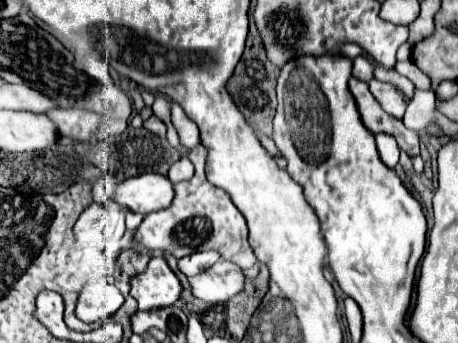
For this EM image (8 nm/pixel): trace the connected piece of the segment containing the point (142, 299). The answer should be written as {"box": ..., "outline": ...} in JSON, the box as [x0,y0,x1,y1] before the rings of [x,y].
{"box":[130,257,182,311],"outline":[[[152,257],[146,271],[132,281],[130,295],[138,301],[142,311],[168,307],[168,303],[176,303],[182,293],[182,285],[166,265],[164,257]]]}

